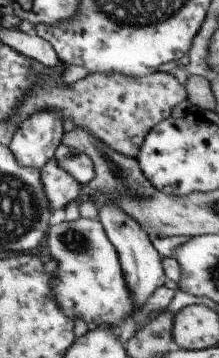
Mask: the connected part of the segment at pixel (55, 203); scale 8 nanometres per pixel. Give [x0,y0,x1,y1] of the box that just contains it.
[42,158,81,212]

